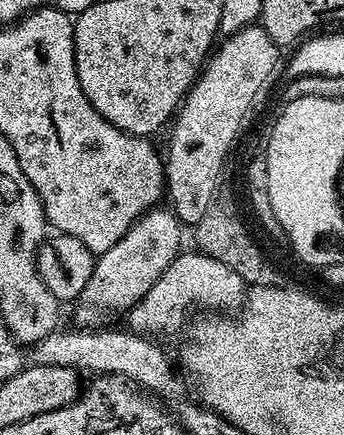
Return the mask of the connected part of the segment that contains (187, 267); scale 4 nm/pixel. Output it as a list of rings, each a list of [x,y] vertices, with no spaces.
[[[182,253],[174,263],[165,270],[163,277],[151,285],[151,289],[135,306],[127,312],[128,330],[146,337],[159,337],[168,331],[177,331],[185,323],[192,307],[213,307],[209,309],[225,309],[221,307],[242,306],[247,294],[247,285],[223,261],[215,261],[209,255],[200,253]]]

